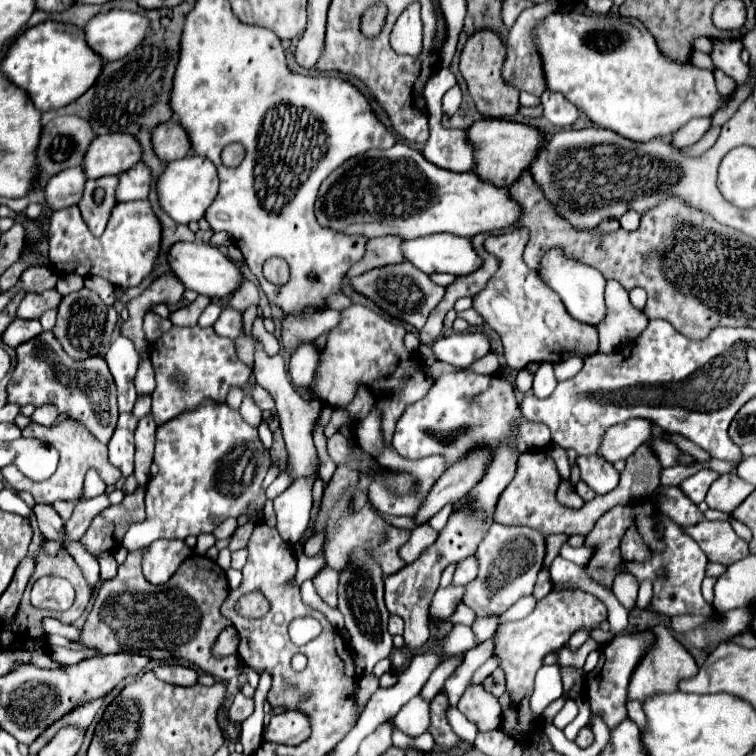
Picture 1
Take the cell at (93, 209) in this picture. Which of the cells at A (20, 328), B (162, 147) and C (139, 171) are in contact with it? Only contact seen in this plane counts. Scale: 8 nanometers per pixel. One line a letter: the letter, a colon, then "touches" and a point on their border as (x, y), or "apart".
A: apart
B: apart
C: touches (116, 189)

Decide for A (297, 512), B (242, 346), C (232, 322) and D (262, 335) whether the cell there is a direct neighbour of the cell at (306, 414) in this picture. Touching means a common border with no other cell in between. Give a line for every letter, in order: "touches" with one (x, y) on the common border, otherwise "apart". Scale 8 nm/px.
A: touches (301, 477)
B: touches (253, 349)
C: touches (241, 324)
D: touches (260, 341)

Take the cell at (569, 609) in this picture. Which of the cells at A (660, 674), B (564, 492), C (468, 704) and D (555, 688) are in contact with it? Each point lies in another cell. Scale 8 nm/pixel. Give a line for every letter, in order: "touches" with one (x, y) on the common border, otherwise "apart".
A: apart
B: apart
C: touches (501, 712)
D: touches (532, 692)

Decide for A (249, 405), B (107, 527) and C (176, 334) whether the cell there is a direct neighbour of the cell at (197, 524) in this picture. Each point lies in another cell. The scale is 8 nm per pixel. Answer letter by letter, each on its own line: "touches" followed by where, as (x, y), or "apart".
A: touches (245, 421)
B: touches (139, 521)
C: touches (192, 408)

